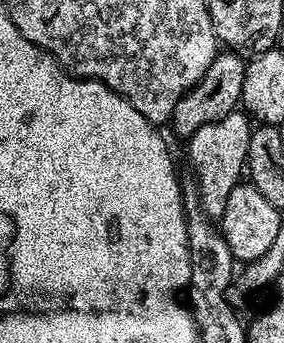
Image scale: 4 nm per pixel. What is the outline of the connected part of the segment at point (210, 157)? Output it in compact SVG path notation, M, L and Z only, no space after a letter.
M234 112L230 116L222 116L222 120L218 120L214 124L202 124L202 128L198 128L198 132L194 132L192 137L187 139L188 158L196 165L194 181L200 189L200 203L204 213L213 220L218 220L222 216L222 212L226 212L226 200L230 197L230 192L235 186L240 185L245 177L248 160L247 149L250 147L253 129L253 123L247 113Z

